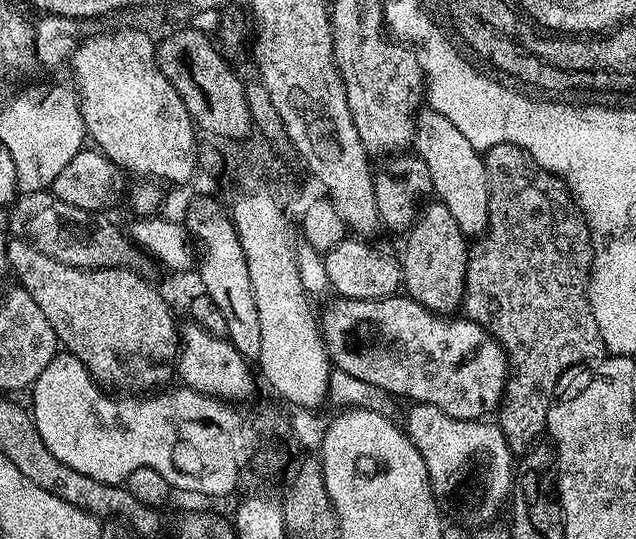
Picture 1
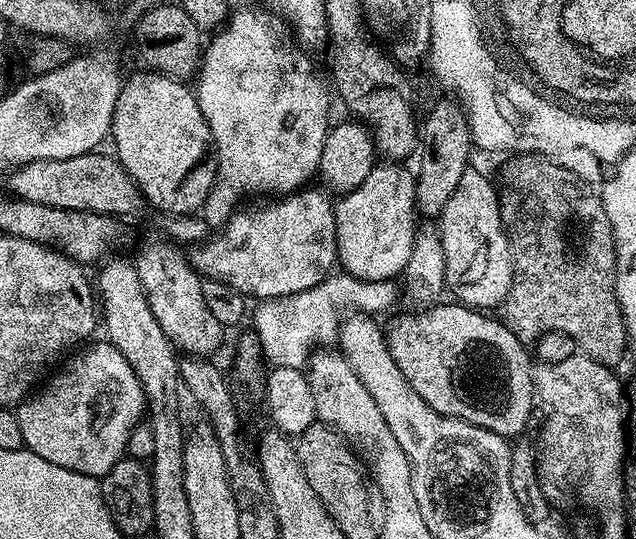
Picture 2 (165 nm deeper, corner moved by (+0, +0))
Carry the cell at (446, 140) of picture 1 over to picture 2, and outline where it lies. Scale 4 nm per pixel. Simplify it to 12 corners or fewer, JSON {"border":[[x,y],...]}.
{"border":[[462,174],[438,220],[444,282],[459,303],[499,309],[512,245],[497,185]]}

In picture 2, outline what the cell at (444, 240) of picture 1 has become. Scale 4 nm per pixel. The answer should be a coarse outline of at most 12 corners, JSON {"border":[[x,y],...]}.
{"border":[[440,100],[422,120],[416,210],[439,217],[474,152],[467,111]]}

